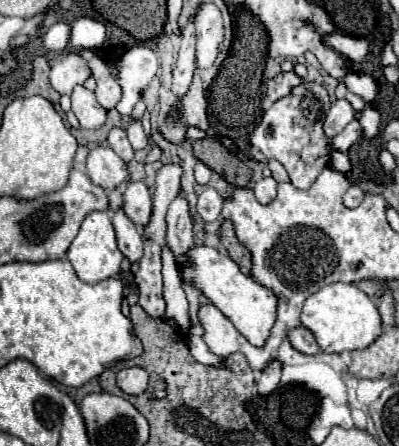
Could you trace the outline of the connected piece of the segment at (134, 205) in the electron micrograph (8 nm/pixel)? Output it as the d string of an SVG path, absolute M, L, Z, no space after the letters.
M130 182L124 192L124 212L136 226L146 226L152 214L152 194L144 182Z

